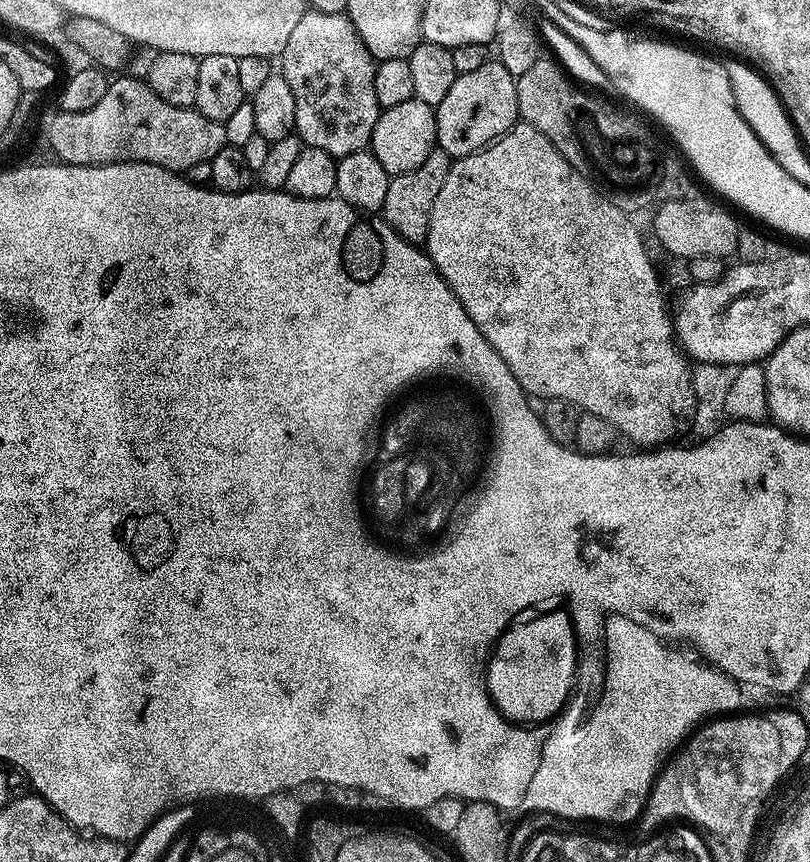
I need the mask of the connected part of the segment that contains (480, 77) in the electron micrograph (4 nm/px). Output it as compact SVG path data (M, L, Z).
M489 59L478 70L461 72L446 98L435 105L436 143L448 156L459 158L488 147L518 123L518 90L516 77L500 64L499 59Z

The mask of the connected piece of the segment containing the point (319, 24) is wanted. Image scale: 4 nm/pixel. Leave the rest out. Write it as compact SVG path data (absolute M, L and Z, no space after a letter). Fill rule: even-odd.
M305 12L286 42L283 60L282 74L294 90L295 135L307 147L326 150L337 158L365 151L382 111L378 98L374 98L377 61L347 15Z

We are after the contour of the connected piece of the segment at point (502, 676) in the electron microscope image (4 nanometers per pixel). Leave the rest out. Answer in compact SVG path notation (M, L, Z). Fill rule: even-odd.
M540 603L526 605L526 626L512 630L504 638L504 642L498 650L498 656L492 664L492 676L490 676L492 690L498 698L498 702L502 704L502 708L506 712L510 712L508 728L512 729L512 716L514 716L514 729L528 732L528 728L532 728L532 718L550 714L564 698L564 692L566 692L566 686L570 680L570 670L576 663L578 663L576 629L571 615L567 612L551 612Z

